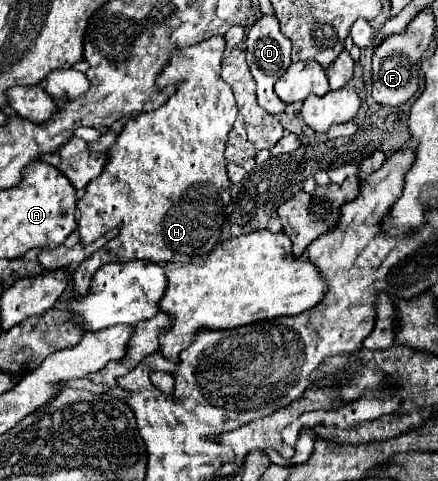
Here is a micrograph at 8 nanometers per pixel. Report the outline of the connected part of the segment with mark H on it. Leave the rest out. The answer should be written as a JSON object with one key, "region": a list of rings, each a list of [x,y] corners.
{"region":[[[222,36],[208,38],[184,50],[174,50],[168,66],[162,72],[162,78],[158,78],[158,86],[164,88],[168,84],[178,84],[178,90],[156,112],[138,116],[124,126],[124,132],[114,144],[114,156],[108,152],[110,160],[104,172],[86,186],[86,194],[78,200],[80,242],[94,242],[108,230],[120,228],[114,240],[118,262],[148,258],[152,262],[174,260],[186,264],[208,256],[214,250],[214,246],[220,242],[224,208],[230,204],[230,180],[226,176],[224,146],[238,114],[234,94],[220,78],[222,54]]]}

